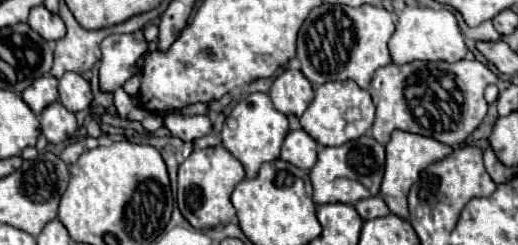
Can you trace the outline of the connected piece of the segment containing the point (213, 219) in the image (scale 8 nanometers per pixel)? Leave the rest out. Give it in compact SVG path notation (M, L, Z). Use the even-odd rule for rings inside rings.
M222 145L194 149L188 159L178 169L178 207L182 215L196 229L212 229L216 225L226 225L236 215L230 195L234 187L244 179L242 163L232 157Z

